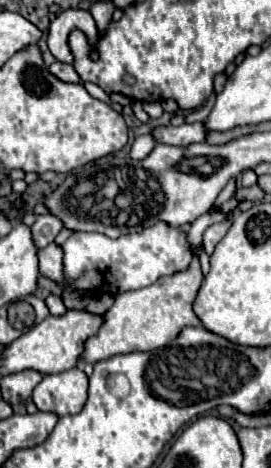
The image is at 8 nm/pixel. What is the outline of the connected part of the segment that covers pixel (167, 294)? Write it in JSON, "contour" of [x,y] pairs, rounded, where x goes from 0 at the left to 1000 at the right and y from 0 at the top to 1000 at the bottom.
{"contour":[[[720,543],[690,577],[587,594],[572,607],[542,615],[432,628],[424,650],[380,671],[387,675],[380,697],[314,735],[306,774],[351,778],[424,756],[557,752],[572,744],[594,744],[638,731],[638,722],[653,722],[653,714],[683,697],[734,697],[742,684],[712,667],[712,641],[734,624],[742,603],[749,603],[749,585],[742,585],[734,549]]]}

